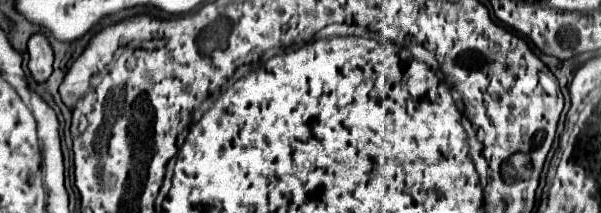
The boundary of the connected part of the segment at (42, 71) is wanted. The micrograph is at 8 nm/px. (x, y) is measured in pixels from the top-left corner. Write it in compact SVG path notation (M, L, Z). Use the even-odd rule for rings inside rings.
M34 34L30 40L28 40L28 54L30 54L30 60L28 60L28 70L34 78L34 82L46 82L52 74L52 60L54 60L54 54L52 54L52 48L46 40L44 34Z

